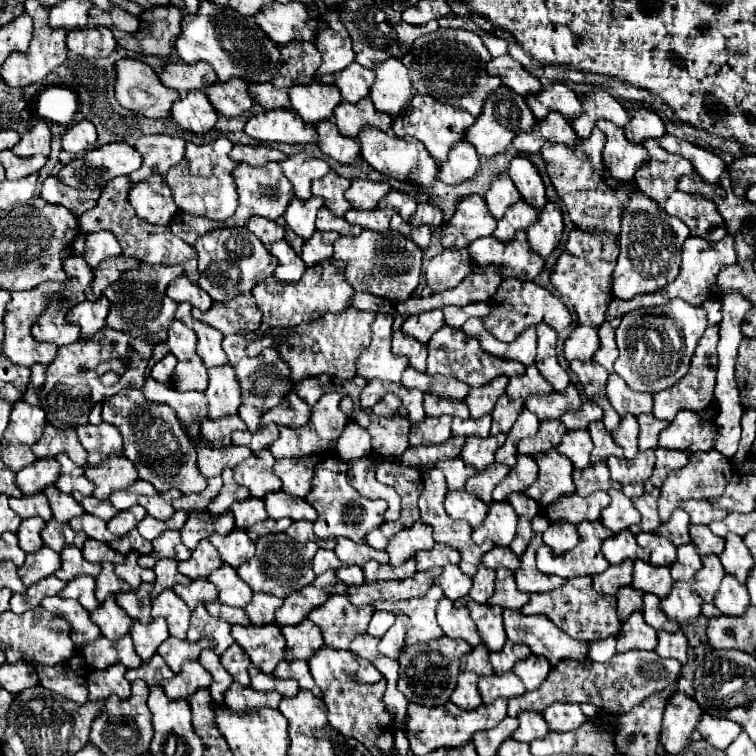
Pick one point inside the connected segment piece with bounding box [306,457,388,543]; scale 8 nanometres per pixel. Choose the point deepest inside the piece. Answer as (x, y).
(342, 512)

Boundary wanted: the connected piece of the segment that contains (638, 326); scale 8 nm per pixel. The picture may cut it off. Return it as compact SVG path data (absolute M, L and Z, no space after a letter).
M672 299L666 305L638 309L622 317L616 329L616 343L620 357L614 363L614 371L634 391L660 393L676 385L688 375L692 353L708 327L706 311L694 307L682 299Z

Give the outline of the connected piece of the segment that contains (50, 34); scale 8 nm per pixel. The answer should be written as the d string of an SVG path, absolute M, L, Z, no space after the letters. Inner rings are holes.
M26 1L26 11L34 19L34 33L30 41L30 49L26 53L12 53L2 65L2 81L12 87L28 87L32 83L42 81L48 73L52 73L58 65L62 65L68 57L66 49L66 29L52 29L48 25L48 9L42 9L38 1Z

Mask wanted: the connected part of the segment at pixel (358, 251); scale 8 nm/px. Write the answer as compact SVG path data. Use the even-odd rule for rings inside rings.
M364 229L358 237L340 237L334 243L334 259L346 263L346 281L362 293L370 293L388 301L406 301L422 273L422 249L396 231L386 235Z

